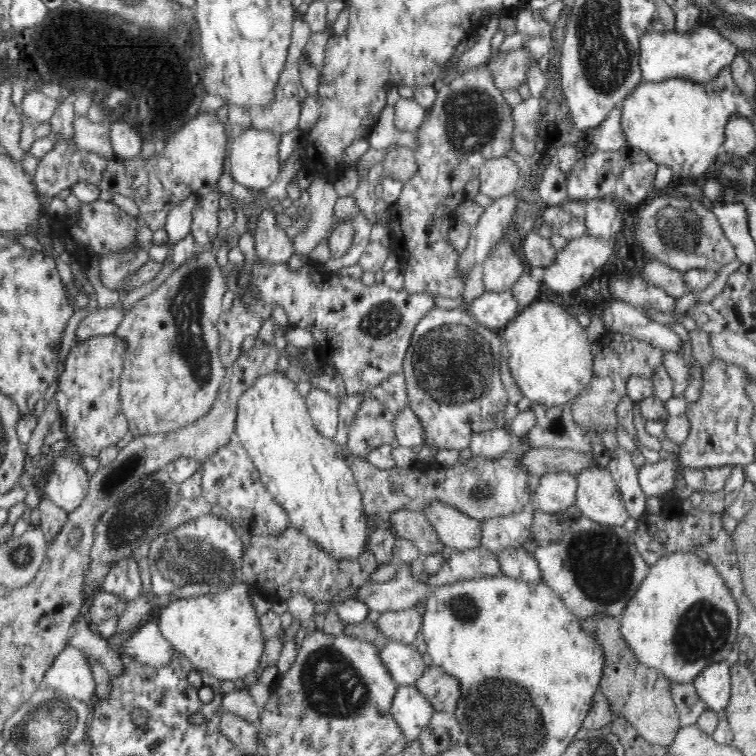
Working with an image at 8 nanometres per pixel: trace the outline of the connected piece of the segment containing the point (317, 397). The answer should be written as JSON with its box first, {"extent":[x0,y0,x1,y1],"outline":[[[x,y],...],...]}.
{"extent":[305,389,339,440],"outline":[[[312,389],[307,396],[305,396],[305,399],[310,418],[314,421],[318,433],[322,435],[322,437],[333,440],[337,434],[337,426],[339,422],[339,398],[332,397],[324,389]]]}

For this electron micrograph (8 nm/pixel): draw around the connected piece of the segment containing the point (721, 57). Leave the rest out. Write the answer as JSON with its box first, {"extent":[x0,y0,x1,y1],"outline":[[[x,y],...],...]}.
{"extent":[640,26,738,83],"outline":[[[700,26],[695,31],[678,33],[676,30],[657,32],[648,30],[640,37],[640,68],[643,82],[662,82],[668,78],[682,78],[697,83],[705,83],[718,76],[723,68],[730,67],[733,58],[738,54],[736,45],[720,35],[713,27]]]}

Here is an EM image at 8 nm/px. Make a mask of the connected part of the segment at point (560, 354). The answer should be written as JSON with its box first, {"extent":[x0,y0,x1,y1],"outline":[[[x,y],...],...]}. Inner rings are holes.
{"extent":[500,302,594,406],"outline":[[[538,302],[524,308],[500,332],[506,345],[512,377],[523,396],[533,404],[556,406],[566,404],[571,396],[588,384],[593,376],[594,356],[585,328],[566,310],[552,302]]]}

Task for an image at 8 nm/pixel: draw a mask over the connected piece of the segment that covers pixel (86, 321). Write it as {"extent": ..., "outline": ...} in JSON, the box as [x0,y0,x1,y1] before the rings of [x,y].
{"extent":[76,304,125,344],"outline":[[[119,304],[112,308],[91,309],[91,313],[78,324],[76,344],[86,342],[94,336],[115,334],[120,322],[123,322],[124,316],[125,312]]]}

